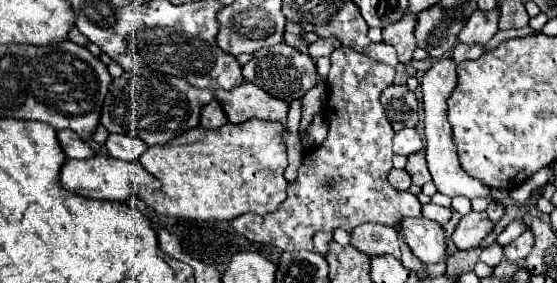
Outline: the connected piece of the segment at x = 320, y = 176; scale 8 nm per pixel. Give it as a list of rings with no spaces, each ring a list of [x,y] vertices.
[[[339,47],[331,53],[331,71],[327,77],[329,93],[327,101],[323,105],[323,117],[329,123],[329,137],[325,143],[319,147],[313,147],[305,151],[303,163],[299,167],[299,177],[297,181],[289,183],[287,187],[287,199],[281,203],[281,207],[269,215],[255,215],[255,213],[245,213],[241,217],[235,217],[231,221],[231,227],[237,233],[243,233],[249,241],[273,245],[281,251],[299,251],[299,249],[313,249],[313,235],[317,231],[333,231],[333,229],[345,229],[353,231],[353,227],[361,223],[381,223],[395,227],[395,223],[403,217],[419,217],[421,215],[421,203],[415,195],[407,191],[397,191],[389,185],[387,173],[393,167],[391,165],[391,141],[393,141],[393,129],[383,113],[383,107],[379,103],[381,91],[393,83],[395,69],[375,61],[375,59],[365,59],[365,55],[349,49],[349,47]]]

